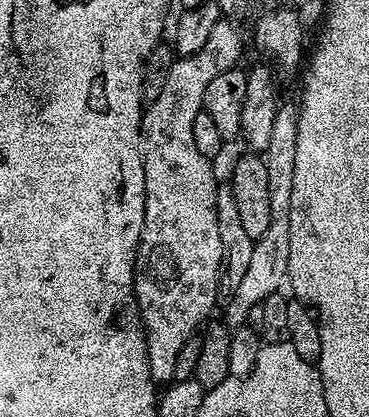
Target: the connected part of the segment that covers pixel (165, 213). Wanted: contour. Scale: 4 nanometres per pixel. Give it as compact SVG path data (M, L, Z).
M219 22L212 26L212 34L204 41L204 46L196 50L194 56L178 56L173 66L168 70L168 78L164 78L164 90L160 90L160 95L145 105L142 113L142 157L144 158L144 186L146 187L146 205L144 206L144 222L142 237L138 243L138 253L134 259L134 299L138 301L138 314L142 322L142 331L146 338L146 357L150 367L150 377L154 379L155 385L166 386L179 375L177 364L182 356L182 351L186 348L186 343L194 336L194 331L205 322L213 310L214 304L219 303L218 298L218 279L222 273L224 257L222 254L222 239L220 238L220 226L218 225L218 215L216 214L216 202L218 201L218 190L220 181L214 177L214 168L211 161L200 150L196 150L196 141L192 139L192 122L196 122L196 114L202 111L202 99L204 90L208 90L208 82L216 78L216 74L224 74L224 70L239 67L242 56L242 40L238 37L238 32L234 28L229 28L226 22Z

